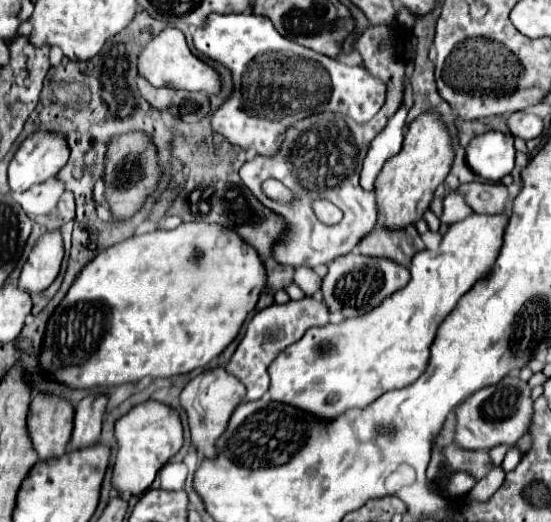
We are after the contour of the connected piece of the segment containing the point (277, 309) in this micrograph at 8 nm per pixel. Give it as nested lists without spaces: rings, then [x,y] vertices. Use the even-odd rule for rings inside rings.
[[[305,296],[301,300],[289,300],[287,304],[271,304],[259,310],[247,324],[245,336],[231,356],[227,370],[247,386],[245,400],[259,400],[269,390],[269,364],[293,342],[297,342],[309,328],[329,322],[329,306],[323,300]]]

